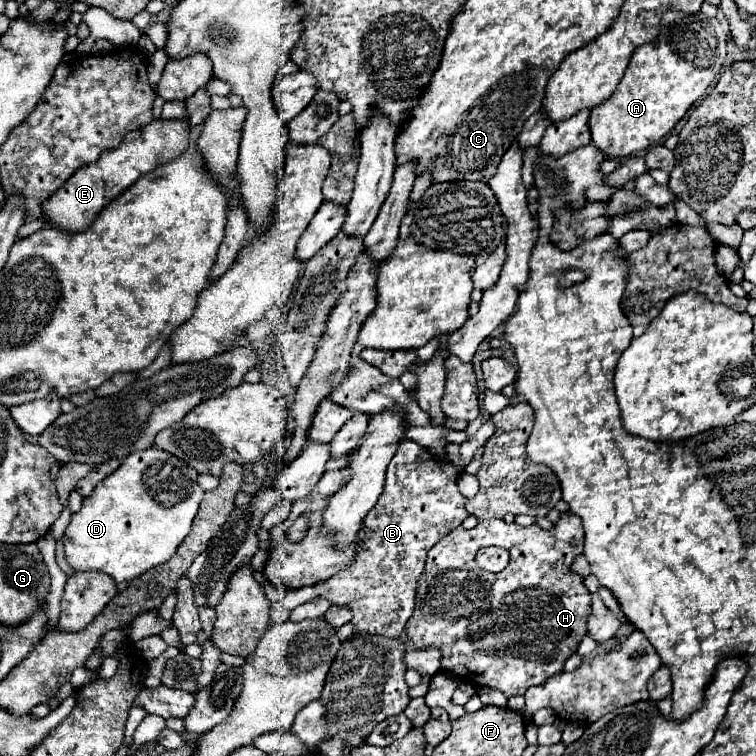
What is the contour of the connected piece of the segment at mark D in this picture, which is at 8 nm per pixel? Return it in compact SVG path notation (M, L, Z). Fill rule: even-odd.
M147 448L129 454L123 460L123 464L93 490L91 496L83 498L81 510L71 516L71 522L63 536L65 560L73 570L79 572L99 570L111 576L117 584L133 580L151 566L167 562L175 554L177 546L185 540L185 536L191 530L201 498L203 490L197 484L197 472L189 468L183 460L157 448Z

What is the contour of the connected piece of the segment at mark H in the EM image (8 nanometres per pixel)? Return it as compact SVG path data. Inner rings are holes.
M563 512L559 522L551 528L551 530L543 530L539 526L519 526L519 524L507 524L503 520L481 520L475 528L465 530L463 526L457 526L455 530L451 530L451 534L443 536L429 552L427 552L427 564L423 570L423 578L419 578L419 586L417 586L417 596L415 596L415 612L407 622L407 640L417 648L417 650L425 650L425 648L437 648L441 650L441 670L453 674L457 680L461 682L469 682L473 686L487 686L493 690L501 690L507 696L517 696L517 694L525 694L531 686L539 686L543 684L547 678L559 674L563 670L565 660L577 650L577 646L581 644L583 636L587 634L587 618L591 616L591 592L585 588L583 578L575 572L571 572L571 564L573 560L583 552L583 528L581 528L581 518L573 512ZM485 546L499 546L505 548L511 554L511 560L507 564L505 570L491 574L481 570L475 564L475 554L485 548Z

